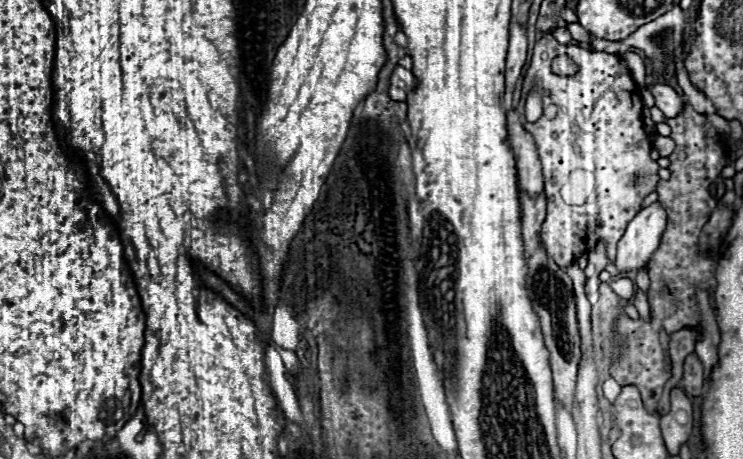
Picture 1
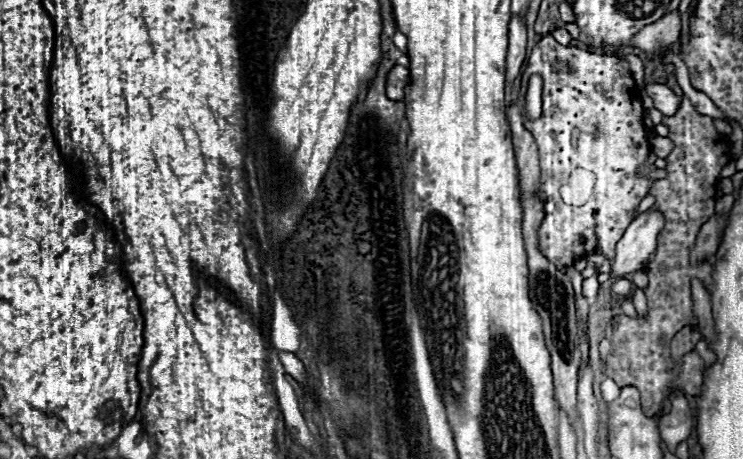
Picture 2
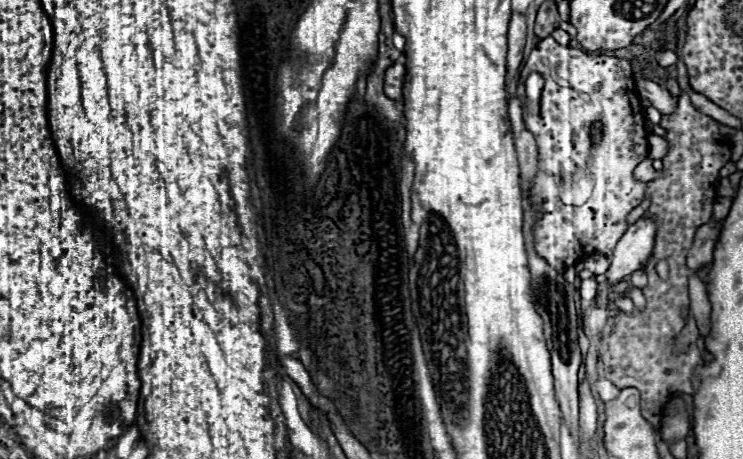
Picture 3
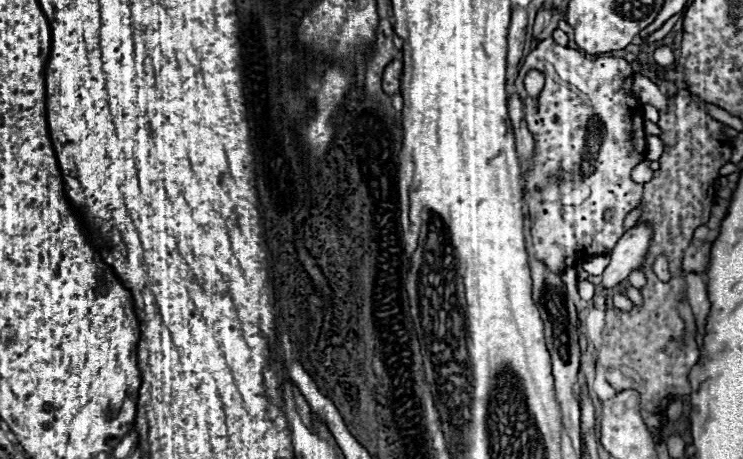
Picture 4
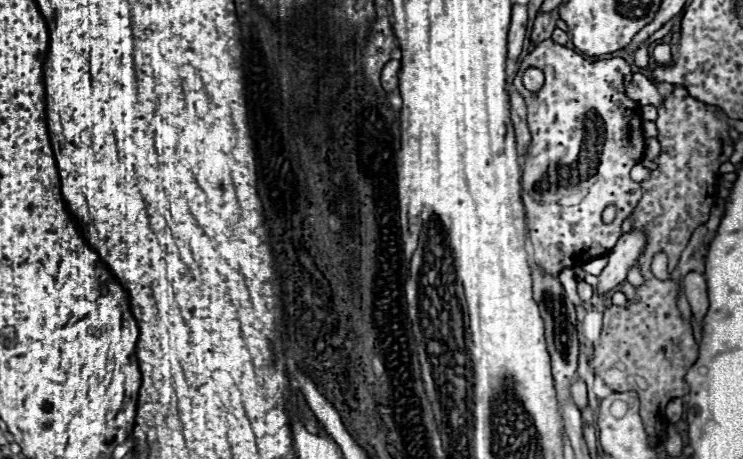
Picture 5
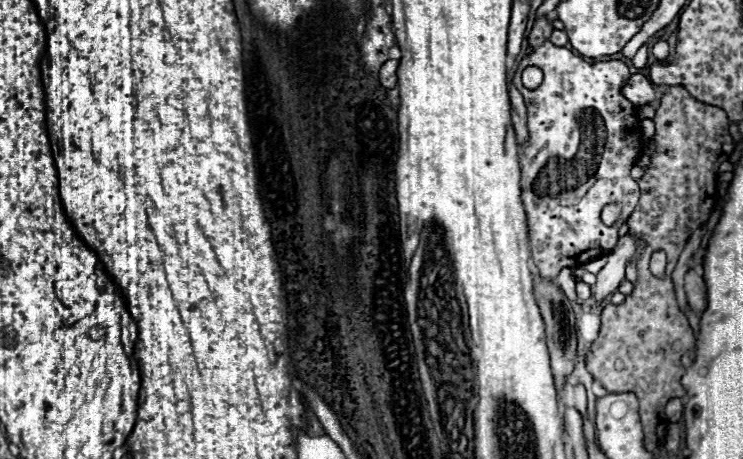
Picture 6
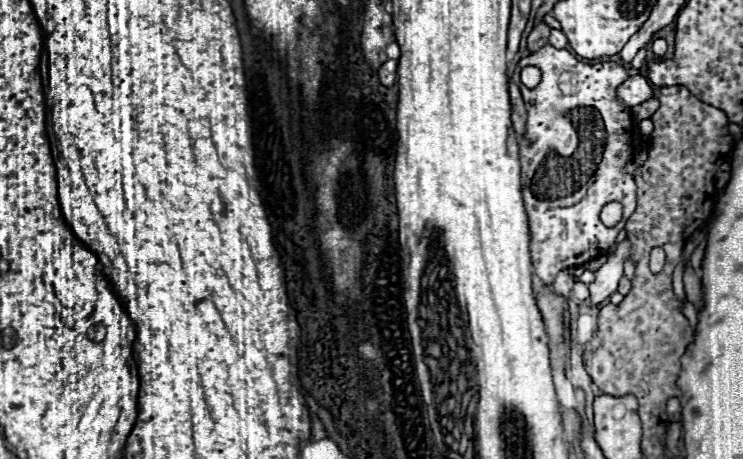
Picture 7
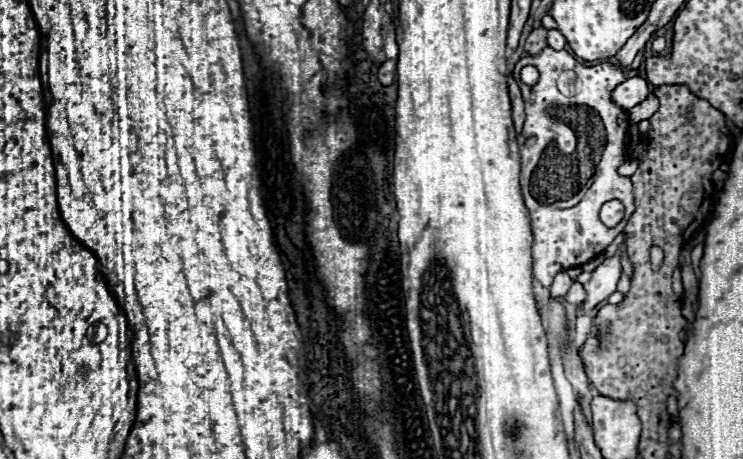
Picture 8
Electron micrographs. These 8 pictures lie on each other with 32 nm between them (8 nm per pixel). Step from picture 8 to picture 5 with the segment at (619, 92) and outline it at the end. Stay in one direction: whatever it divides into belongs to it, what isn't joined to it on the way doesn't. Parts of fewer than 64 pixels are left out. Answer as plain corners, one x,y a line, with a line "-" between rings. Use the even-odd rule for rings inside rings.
634,74
632,82
628,86
628,96
642,106
652,104
652,106
660,108
664,104
664,96
656,90
656,84
642,74

